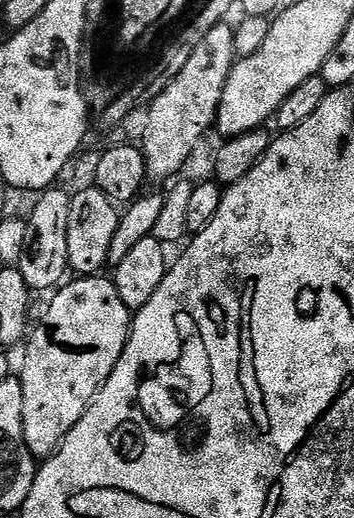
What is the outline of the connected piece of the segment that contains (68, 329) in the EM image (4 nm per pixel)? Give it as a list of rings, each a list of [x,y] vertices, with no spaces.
[[[78,277],[75,278],[75,283],[67,282],[65,285],[59,286],[57,290],[53,292],[53,295],[55,294],[54,300],[47,305],[46,312],[42,315],[42,324],[40,324],[39,327],[37,324],[37,326],[29,332],[28,342],[25,344],[25,347],[27,346],[26,360],[22,363],[20,378],[22,381],[22,388],[24,389],[24,441],[28,445],[28,449],[34,455],[35,460],[45,461],[49,459],[50,456],[62,446],[64,437],[68,437],[68,433],[76,425],[76,421],[80,421],[80,417],[84,417],[84,413],[90,407],[90,403],[94,399],[94,394],[96,394],[108,381],[112,369],[118,364],[120,357],[124,353],[127,339],[130,338],[132,312],[130,308],[124,305],[124,301],[116,289],[113,278],[102,278],[103,277]]]

